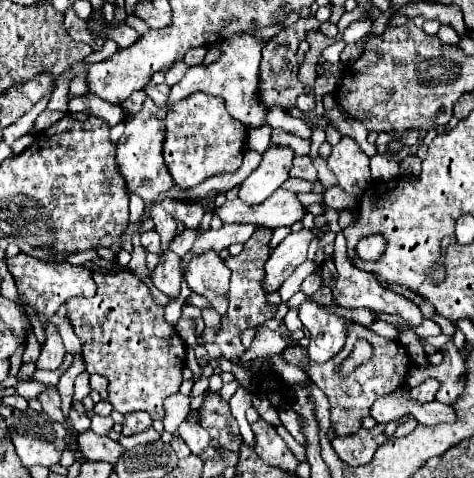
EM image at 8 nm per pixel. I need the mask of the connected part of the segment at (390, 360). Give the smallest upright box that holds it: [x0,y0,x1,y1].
[280,323,410,437]

